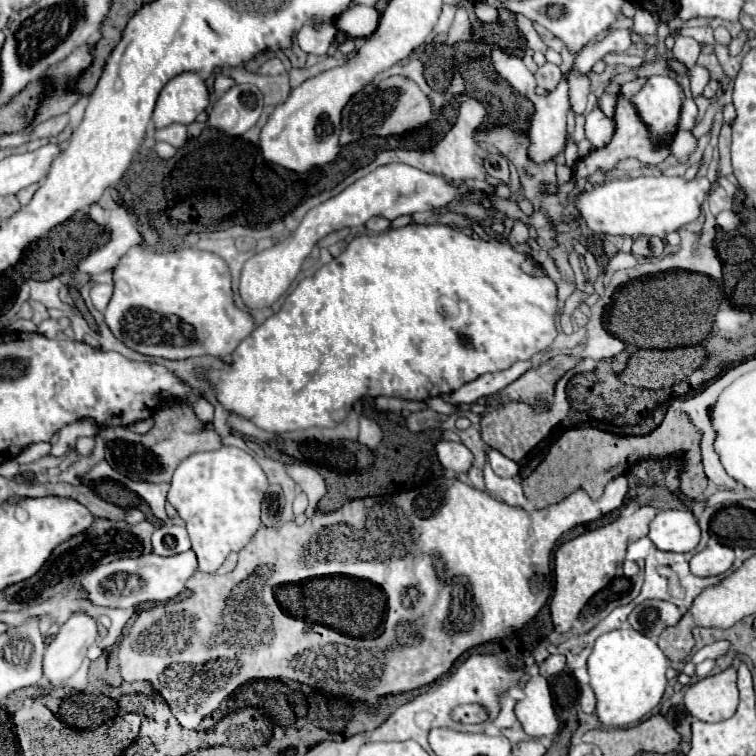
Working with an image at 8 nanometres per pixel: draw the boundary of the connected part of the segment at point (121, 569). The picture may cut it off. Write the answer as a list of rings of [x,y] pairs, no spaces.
[[[185,551],[173,557],[161,555],[141,555],[137,559],[117,559],[107,565],[95,567],[87,573],[77,585],[81,585],[93,605],[99,607],[113,607],[113,609],[129,609],[145,601],[167,601],[177,597],[185,589],[185,581],[197,571],[197,557],[193,551]]]

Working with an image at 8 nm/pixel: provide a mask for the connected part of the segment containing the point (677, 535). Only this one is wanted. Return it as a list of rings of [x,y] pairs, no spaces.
[[[659,511],[649,525],[649,539],[661,551],[689,553],[699,543],[699,525],[689,511]]]

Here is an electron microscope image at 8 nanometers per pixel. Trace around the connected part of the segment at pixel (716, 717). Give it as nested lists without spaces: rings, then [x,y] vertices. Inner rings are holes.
[[[733,663],[725,671],[693,683],[685,691],[685,707],[695,719],[717,723],[735,714],[739,701],[738,665]]]

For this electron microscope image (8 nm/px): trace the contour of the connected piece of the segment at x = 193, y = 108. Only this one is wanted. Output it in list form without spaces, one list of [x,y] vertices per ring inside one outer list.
[[[181,73],[163,87],[153,111],[153,125],[157,129],[171,123],[189,125],[207,109],[209,99],[211,91],[199,73]]]

